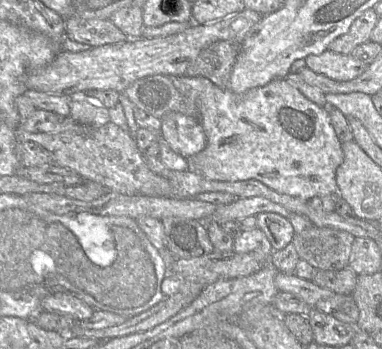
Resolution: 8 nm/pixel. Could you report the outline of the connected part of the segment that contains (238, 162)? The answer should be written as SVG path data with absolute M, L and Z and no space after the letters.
M183 75L171 78L176 89L197 104L201 114L200 123L207 138L206 147L187 158L187 171L210 180L258 180L275 192L306 201L316 196L339 197L336 170L343 162L344 154L328 111L308 100L286 79L275 79L265 86L235 94L229 89L215 86L205 77Z

